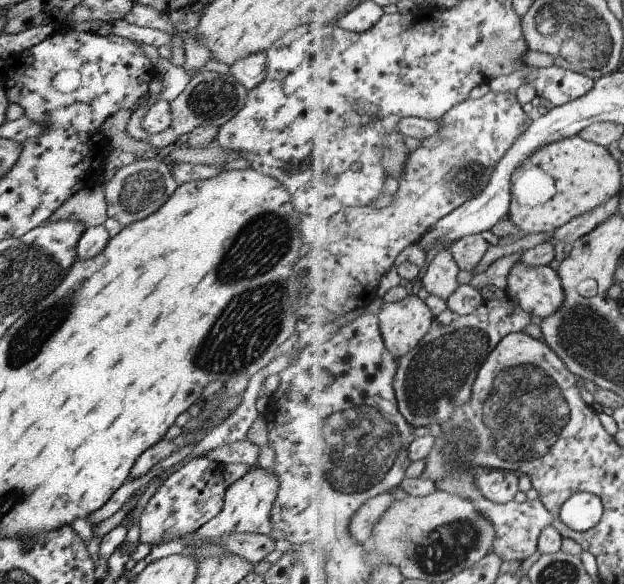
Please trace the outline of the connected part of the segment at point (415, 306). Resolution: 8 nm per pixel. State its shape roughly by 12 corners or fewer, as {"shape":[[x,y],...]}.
{"shape":[[414,290],[377,316],[397,361],[421,344],[436,318]]}

